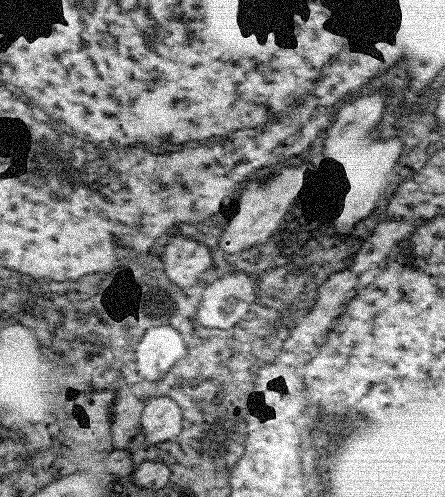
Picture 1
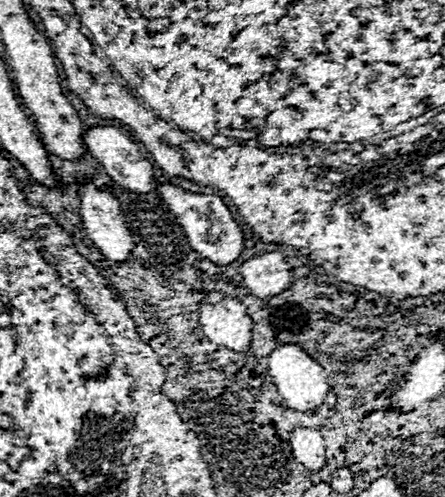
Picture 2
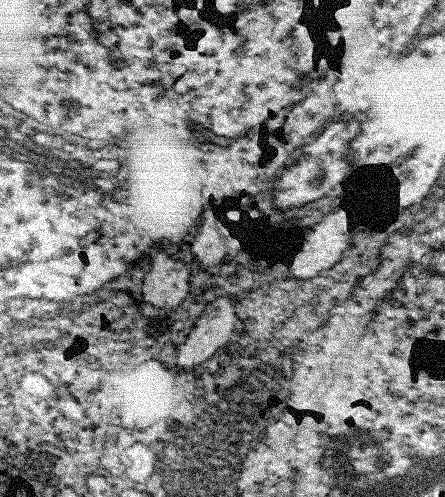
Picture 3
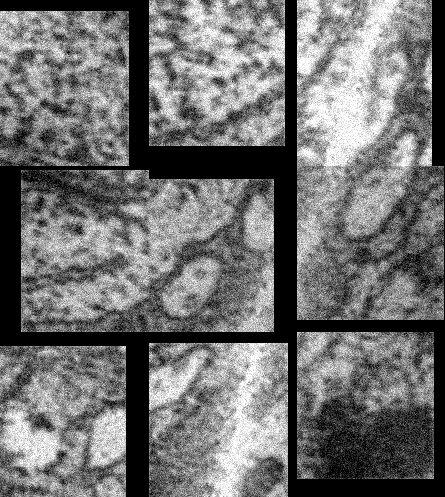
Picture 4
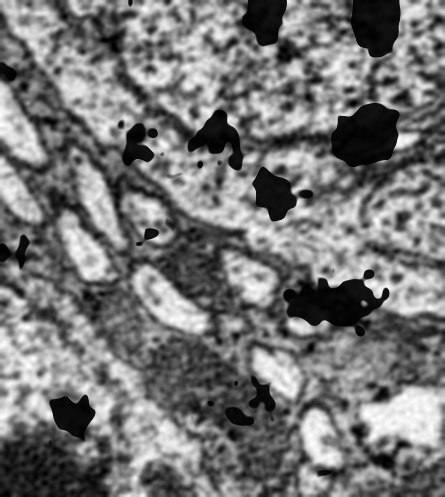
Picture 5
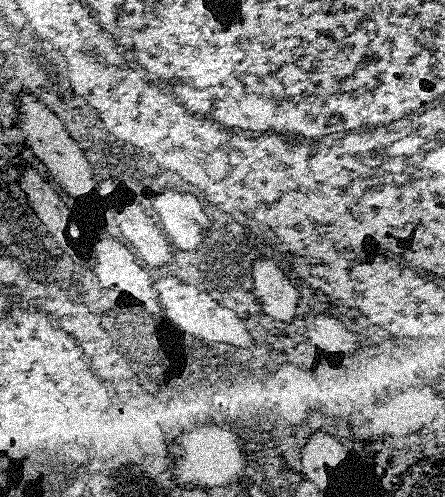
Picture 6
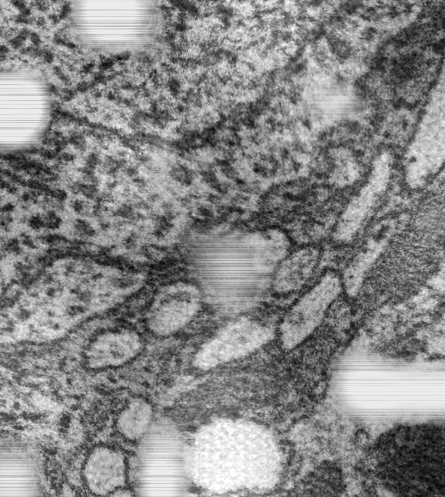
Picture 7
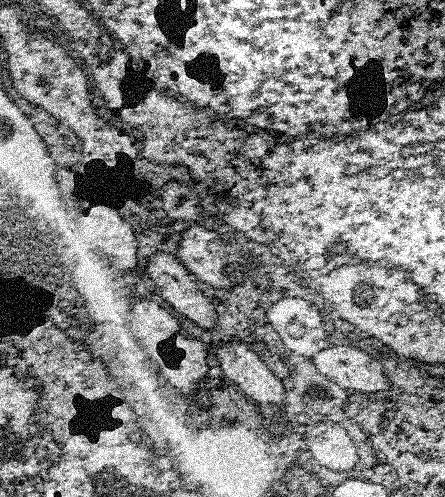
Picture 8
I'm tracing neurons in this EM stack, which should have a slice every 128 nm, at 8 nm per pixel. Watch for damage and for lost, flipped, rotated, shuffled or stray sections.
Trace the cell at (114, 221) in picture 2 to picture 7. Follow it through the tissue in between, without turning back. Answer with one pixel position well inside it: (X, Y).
(242, 336)

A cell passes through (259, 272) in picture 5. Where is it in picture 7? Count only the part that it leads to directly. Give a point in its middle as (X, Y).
(179, 303)

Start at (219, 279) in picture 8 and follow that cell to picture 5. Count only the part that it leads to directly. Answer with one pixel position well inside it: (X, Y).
(149, 217)

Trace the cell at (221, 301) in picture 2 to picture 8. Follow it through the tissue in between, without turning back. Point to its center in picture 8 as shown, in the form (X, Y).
(328, 443)

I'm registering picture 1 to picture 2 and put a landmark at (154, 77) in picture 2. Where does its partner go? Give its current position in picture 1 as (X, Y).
(299, 58)

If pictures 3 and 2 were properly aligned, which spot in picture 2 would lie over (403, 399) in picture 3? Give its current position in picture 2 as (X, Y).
(50, 396)

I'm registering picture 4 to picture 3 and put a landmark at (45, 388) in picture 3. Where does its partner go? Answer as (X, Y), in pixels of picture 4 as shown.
(24, 414)

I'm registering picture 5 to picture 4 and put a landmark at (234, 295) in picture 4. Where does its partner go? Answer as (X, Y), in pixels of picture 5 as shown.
(185, 269)

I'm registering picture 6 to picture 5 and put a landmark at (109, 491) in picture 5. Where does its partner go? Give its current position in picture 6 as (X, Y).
(92, 492)

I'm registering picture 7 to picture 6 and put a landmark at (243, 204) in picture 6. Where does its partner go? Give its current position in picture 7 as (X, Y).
(216, 221)

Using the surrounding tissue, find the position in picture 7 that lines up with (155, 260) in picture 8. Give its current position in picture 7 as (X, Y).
(299, 264)

